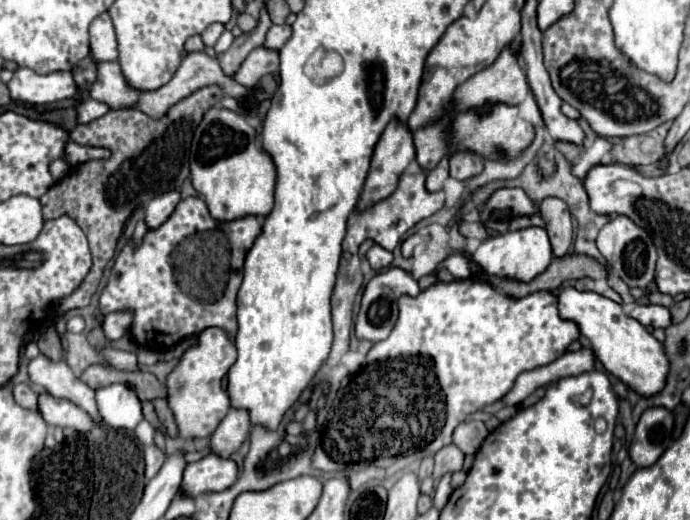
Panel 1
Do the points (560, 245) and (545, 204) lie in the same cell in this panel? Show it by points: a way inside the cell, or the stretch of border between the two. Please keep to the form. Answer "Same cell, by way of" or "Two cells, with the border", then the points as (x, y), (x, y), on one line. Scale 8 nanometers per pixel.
Same cell, by way of (563, 242)

